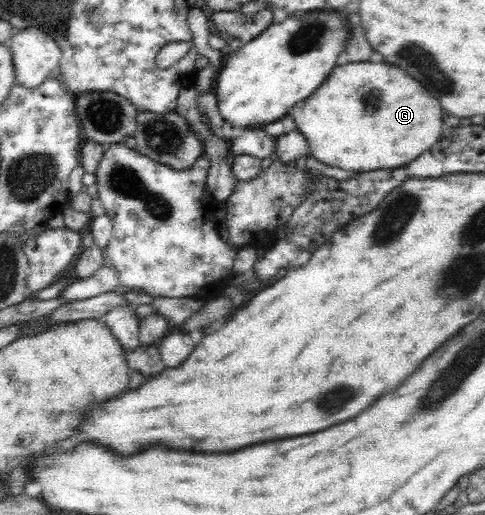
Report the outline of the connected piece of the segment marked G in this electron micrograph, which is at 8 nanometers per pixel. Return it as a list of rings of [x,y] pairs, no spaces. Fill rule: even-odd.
[[[341,60],[310,97],[292,107],[290,116],[297,132],[305,137],[311,157],[322,165],[340,167],[357,174],[407,166],[424,151],[430,151],[434,143],[440,141],[440,135],[446,127],[446,117],[442,117],[440,103],[430,97],[430,93],[426,93],[418,81],[388,63],[367,61],[352,63]]]

